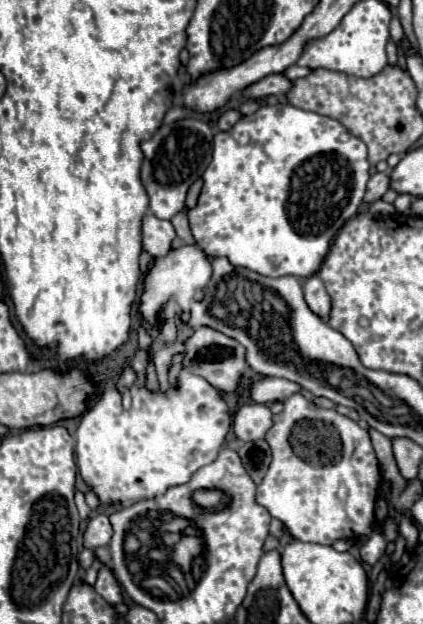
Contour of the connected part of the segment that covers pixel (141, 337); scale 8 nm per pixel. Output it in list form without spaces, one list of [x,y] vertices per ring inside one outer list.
[[[143,327],[138,329],[138,342],[140,348],[150,351],[146,387],[150,391],[167,391],[170,388],[168,371],[171,359],[175,354],[184,351],[184,343],[174,343],[167,346],[156,345]]]

